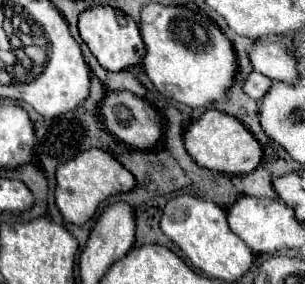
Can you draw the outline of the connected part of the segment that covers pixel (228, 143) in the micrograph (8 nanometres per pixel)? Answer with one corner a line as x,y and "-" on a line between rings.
208,110
196,122
192,122
184,132
184,144
188,154
196,160
198,166
208,168
212,172
234,174
234,176
250,174
256,166
260,166
264,156
260,142
256,142
256,138
252,136
250,130
244,128
244,124
218,110

